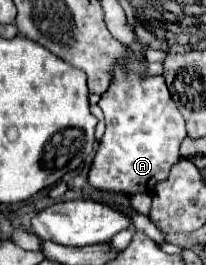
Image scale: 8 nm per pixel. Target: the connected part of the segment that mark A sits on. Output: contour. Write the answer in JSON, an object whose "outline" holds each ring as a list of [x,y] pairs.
{"outline":[[[140,42],[140,46],[144,60],[126,46],[128,52],[114,62],[110,88],[98,102],[106,116],[106,132],[88,172],[88,184],[94,190],[114,196],[134,196],[138,192],[152,194],[154,186],[164,182],[172,166],[180,160],[180,144],[186,138],[184,118],[176,108],[164,78],[148,74],[148,44]]]}

